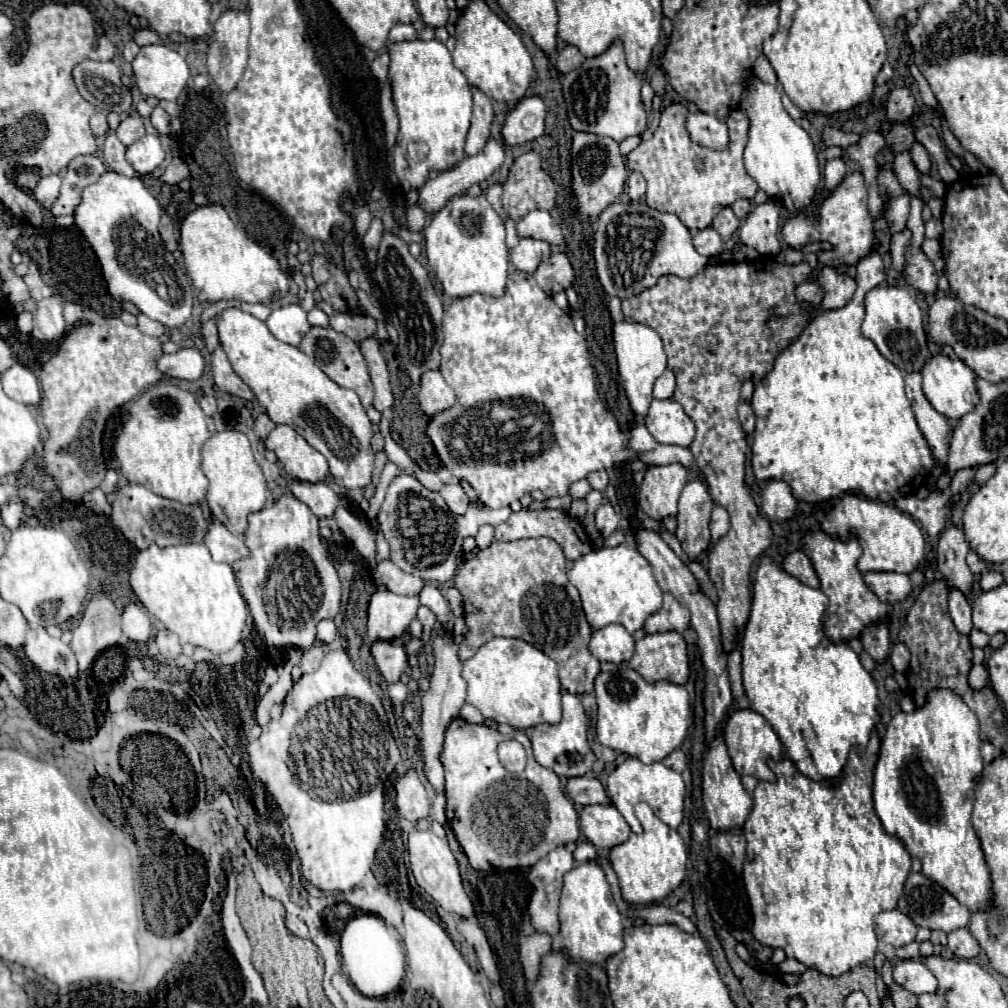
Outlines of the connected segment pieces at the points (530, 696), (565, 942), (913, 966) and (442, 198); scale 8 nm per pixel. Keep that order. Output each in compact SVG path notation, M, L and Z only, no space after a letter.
M493 638L483 644L473 658L463 662L467 682L467 702L497 724L527 730L535 724L561 722L561 684L557 664L541 650L517 638Z
M595 860L577 864L565 874L559 904L559 920L561 934L553 938L553 948L563 948L573 958L603 966L611 954L617 954L623 948L621 912L613 900L611 886L605 878L603 868Z
M921 960L901 962L899 966L893 968L893 978L905 990L909 990L917 996L923 994L923 992L937 992L937 988L939 988L935 974Z
M489 140L489 142L485 144L485 148L483 148L479 154L475 154L475 156L467 156L467 158L465 158L463 162L459 162L457 166L439 172L437 178L427 180L427 184L419 190L419 200L417 200L417 204L425 210L425 214L435 214L435 212L441 210L453 196L463 194L469 186L473 186L473 184L481 184L487 176L491 176L491 174L503 164L503 158L505 158L503 144L501 144L499 140Z

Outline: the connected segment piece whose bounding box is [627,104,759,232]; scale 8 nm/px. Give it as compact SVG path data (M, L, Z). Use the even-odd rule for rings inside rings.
M671 104L661 112L657 132L649 140L643 140L627 156L627 168L641 172L647 180L649 208L675 214L691 232L699 232L709 228L713 218L735 200L751 200L759 186L743 168L743 148L749 128L747 116L741 110L735 110L725 118L729 126L729 144L725 150L717 152L689 140L689 134L683 126L683 108L683 104Z

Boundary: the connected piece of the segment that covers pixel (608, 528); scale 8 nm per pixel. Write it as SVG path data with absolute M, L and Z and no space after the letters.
M607 502L607 504L601 504L595 512L595 526L597 530L603 534L603 536L611 536L617 528L619 528L619 516L615 514L613 506Z

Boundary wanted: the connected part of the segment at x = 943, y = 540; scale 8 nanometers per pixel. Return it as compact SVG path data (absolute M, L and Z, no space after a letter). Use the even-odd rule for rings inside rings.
M949 526L941 532L937 544L937 568L947 578L947 584L963 590L963 594L973 590L973 574L965 562L967 554L969 540L963 528Z

